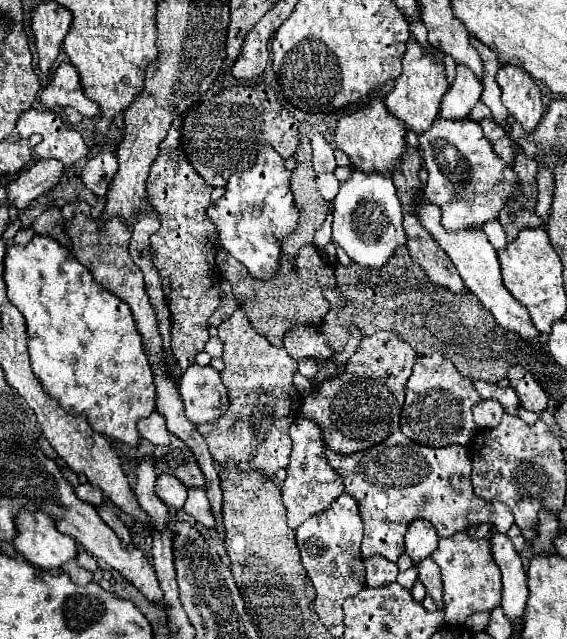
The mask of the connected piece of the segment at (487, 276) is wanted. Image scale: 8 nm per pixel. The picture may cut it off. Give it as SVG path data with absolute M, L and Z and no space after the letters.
M421 197L419 205L417 205L417 219L419 223L429 231L429 235L433 235L433 239L439 243L439 247L449 255L451 263L457 267L465 287L475 293L481 301L481 305L493 313L495 321L507 329L507 331L515 331L519 337L539 345L543 343L541 339L541 333L535 329L535 325L531 323L531 317L529 313L525 311L525 307L513 299L513 295L505 289L503 281L501 281L501 269L499 269L499 263L497 263L497 251L493 249L493 245L489 243L487 235L483 235L483 229L479 227L473 227L473 229L463 229L463 231L447 231L443 225L441 225L441 211L439 207L431 205L429 199Z

